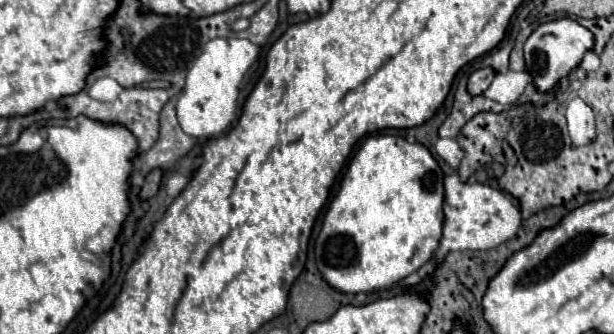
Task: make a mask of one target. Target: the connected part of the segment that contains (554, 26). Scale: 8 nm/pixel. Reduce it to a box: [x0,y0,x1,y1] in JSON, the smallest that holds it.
[524,19,594,93]

